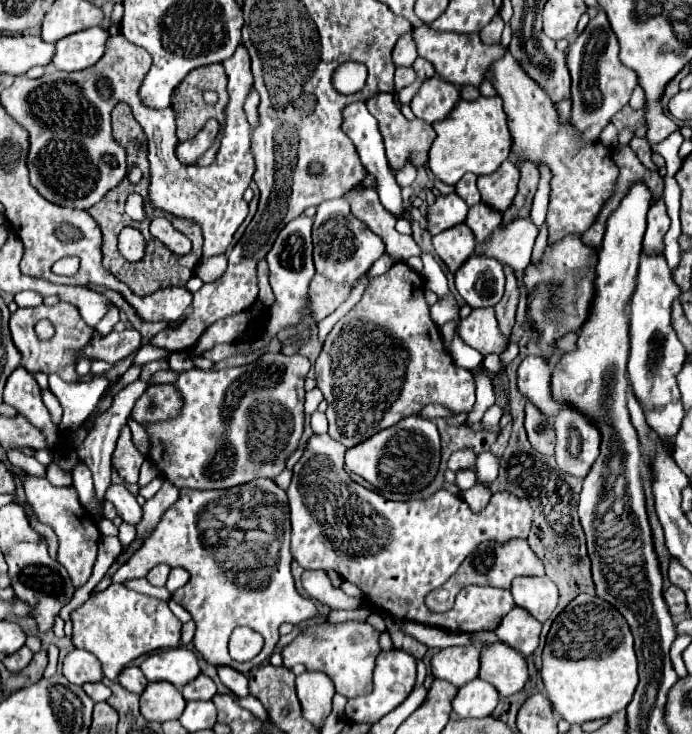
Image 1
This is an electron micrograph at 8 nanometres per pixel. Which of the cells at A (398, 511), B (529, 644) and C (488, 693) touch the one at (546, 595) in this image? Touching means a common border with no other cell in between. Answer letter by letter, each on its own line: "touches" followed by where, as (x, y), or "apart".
A: touches (512, 596)
B: touches (529, 613)
C: apart

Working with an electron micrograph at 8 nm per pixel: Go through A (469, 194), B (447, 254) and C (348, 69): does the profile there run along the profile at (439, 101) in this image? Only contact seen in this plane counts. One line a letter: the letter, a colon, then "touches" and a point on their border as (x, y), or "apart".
A: apart
B: apart
C: apart

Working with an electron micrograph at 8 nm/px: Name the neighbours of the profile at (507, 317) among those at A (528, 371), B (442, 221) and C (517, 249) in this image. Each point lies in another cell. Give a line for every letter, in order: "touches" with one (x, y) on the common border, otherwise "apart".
A: apart
B: apart
C: touches (509, 267)

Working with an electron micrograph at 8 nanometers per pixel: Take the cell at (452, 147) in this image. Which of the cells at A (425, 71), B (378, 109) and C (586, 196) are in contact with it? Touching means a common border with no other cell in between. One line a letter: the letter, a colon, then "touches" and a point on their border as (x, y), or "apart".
A: apart
B: touches (430, 145)
C: touches (507, 121)

